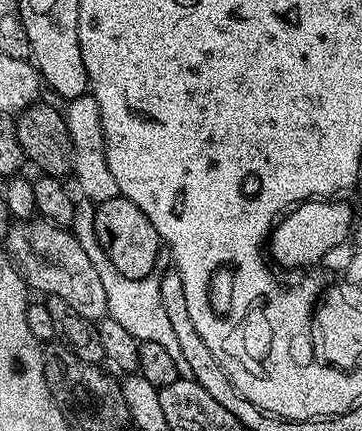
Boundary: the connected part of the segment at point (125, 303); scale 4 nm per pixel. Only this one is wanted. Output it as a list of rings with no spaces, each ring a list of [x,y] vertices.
[[[99,243],[81,246],[91,247],[91,251],[87,251],[87,259],[91,259],[95,272],[99,274],[99,279],[103,282],[103,291],[107,291],[108,316],[119,323],[124,330],[129,331],[138,343],[142,341],[159,343],[175,361],[180,380],[192,381],[191,367],[175,339],[175,331],[171,328],[171,323],[167,320],[167,311],[163,307],[163,295],[159,295],[160,276],[127,279],[127,275],[119,275],[119,271],[115,271],[111,259],[107,259],[107,251],[103,251]]]

